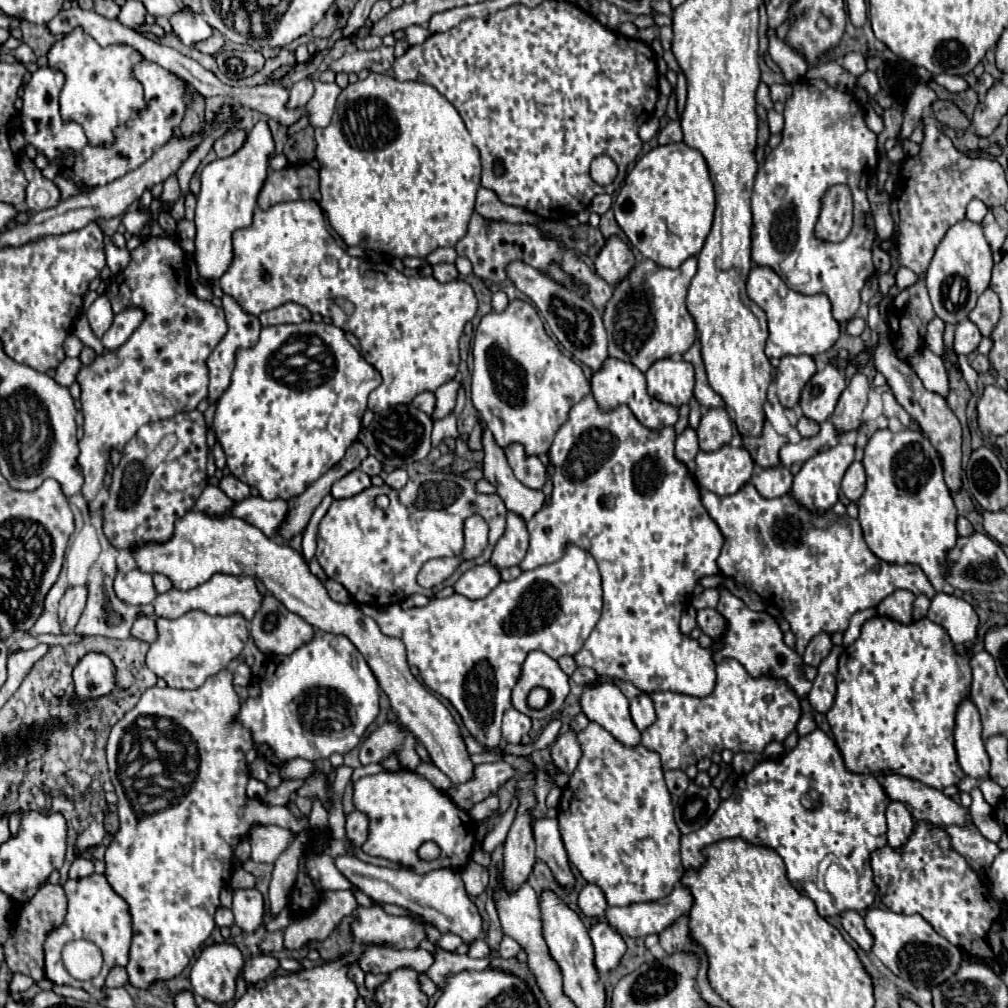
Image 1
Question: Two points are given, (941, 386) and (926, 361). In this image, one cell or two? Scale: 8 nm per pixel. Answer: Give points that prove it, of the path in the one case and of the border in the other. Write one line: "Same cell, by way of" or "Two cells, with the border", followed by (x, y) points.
Same cell, by way of (931, 375)

